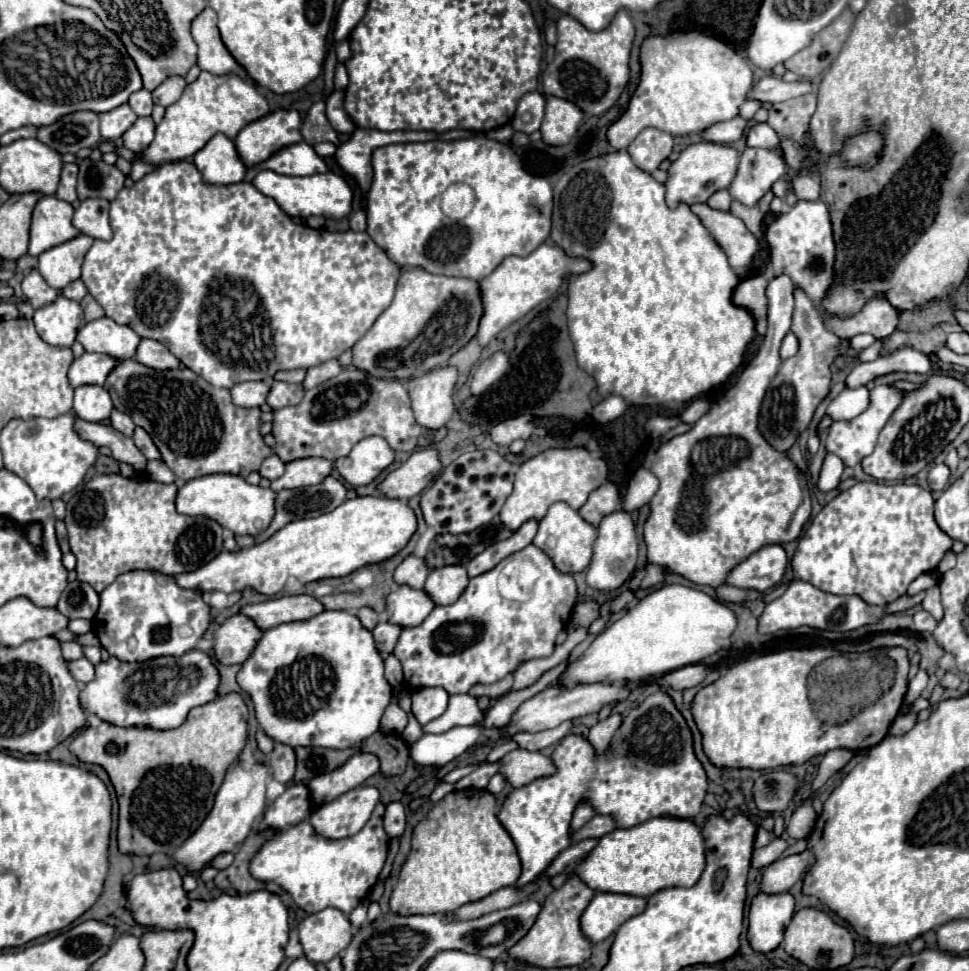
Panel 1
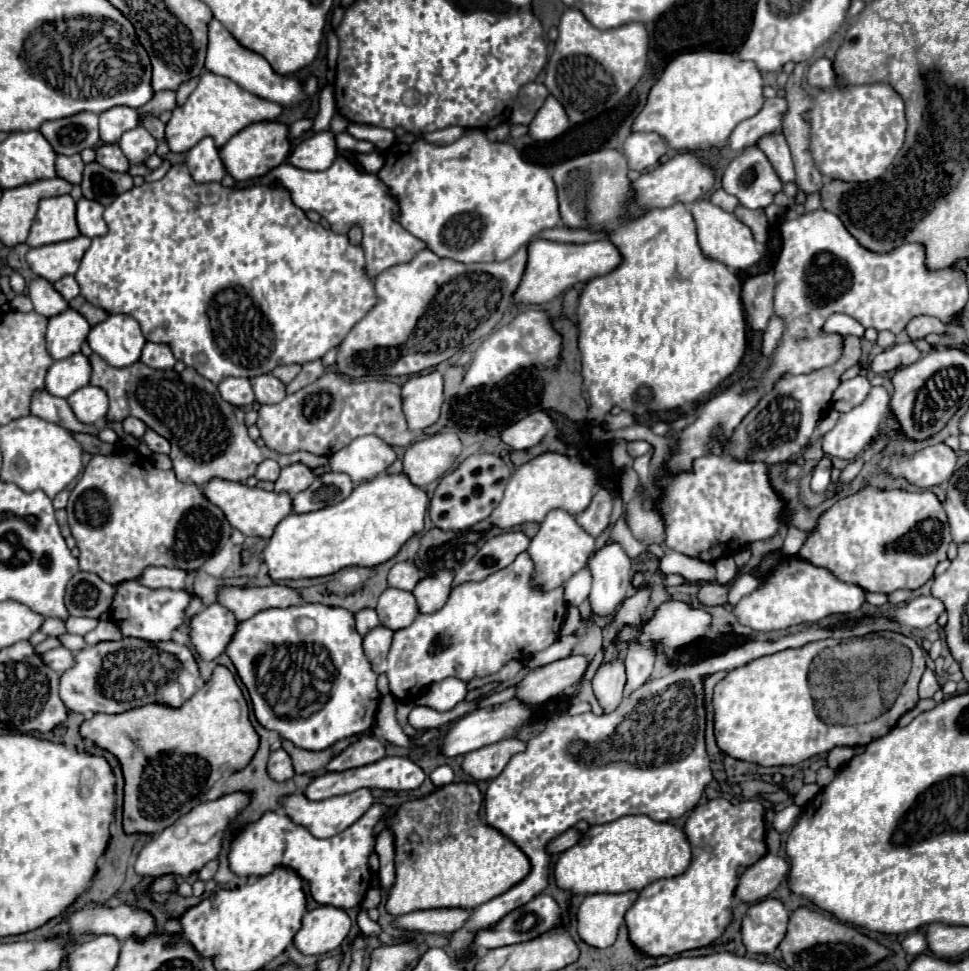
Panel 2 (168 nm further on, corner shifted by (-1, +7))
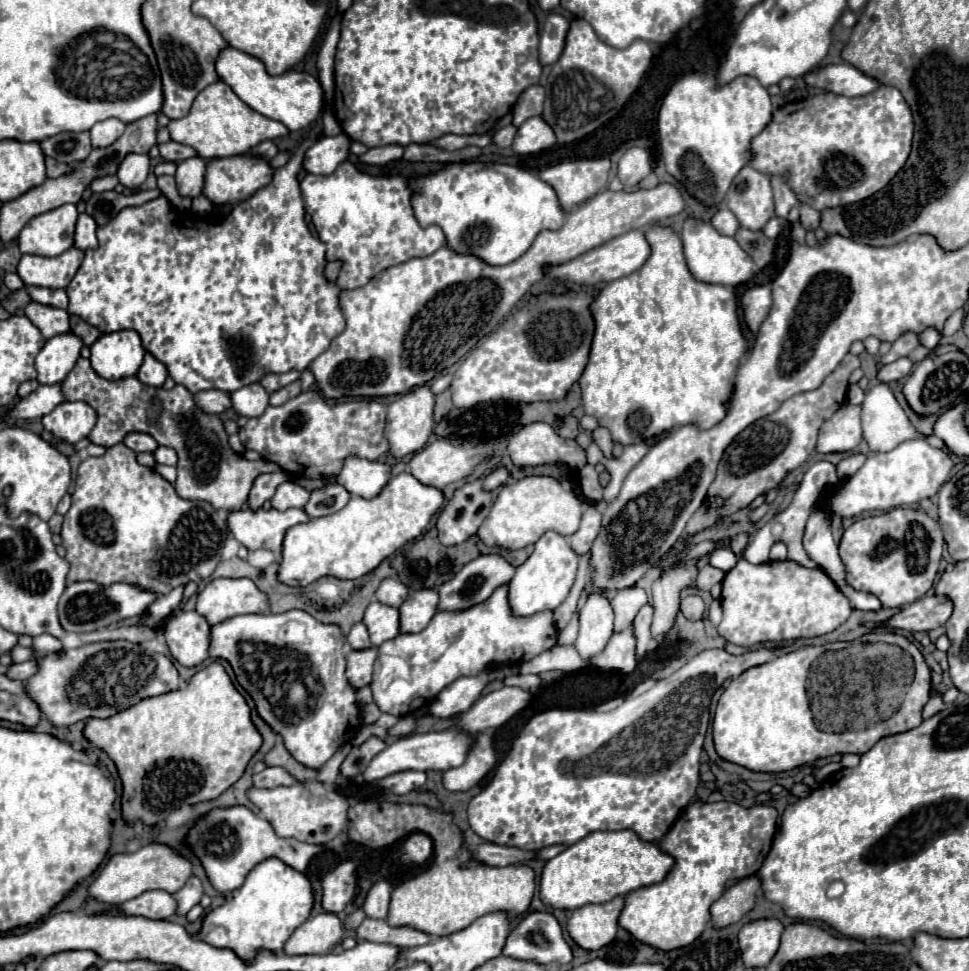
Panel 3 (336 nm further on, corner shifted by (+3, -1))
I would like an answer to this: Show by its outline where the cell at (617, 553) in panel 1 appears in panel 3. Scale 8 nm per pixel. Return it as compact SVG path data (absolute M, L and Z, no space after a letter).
M594 591L580 609L580 631L574 641L576 651L584 661L596 657L608 645L614 633L614 611L604 591Z

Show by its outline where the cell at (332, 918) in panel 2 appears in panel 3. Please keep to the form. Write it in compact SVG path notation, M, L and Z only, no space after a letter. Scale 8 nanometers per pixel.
M320 913L302 923L286 941L286 955L318 955L328 953L342 941L344 925L334 913Z

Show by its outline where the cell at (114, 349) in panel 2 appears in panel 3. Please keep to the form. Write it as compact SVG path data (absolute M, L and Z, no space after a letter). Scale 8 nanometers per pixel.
M116 331L102 335L90 353L94 371L108 381L118 381L138 373L146 351L136 331Z

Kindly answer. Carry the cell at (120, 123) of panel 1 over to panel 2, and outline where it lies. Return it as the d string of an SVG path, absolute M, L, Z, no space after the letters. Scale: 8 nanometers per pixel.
M112 107L100 113L100 139L104 143L118 143L124 131L138 125L138 113L132 107Z

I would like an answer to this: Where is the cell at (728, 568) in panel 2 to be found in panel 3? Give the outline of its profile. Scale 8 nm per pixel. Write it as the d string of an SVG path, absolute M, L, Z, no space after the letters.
M742 559L726 573L720 603L724 615L718 625L718 635L742 647L820 637L840 627L852 613L848 599L822 569L808 569L790 559L762 565L752 565Z

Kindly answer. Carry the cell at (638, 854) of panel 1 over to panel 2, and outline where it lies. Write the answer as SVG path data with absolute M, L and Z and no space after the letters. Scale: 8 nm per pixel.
M626 815L612 823L592 825L574 847L560 855L554 877L560 889L574 895L640 891L658 879L686 873L690 859L692 849L684 829L670 821L654 821L648 815Z

